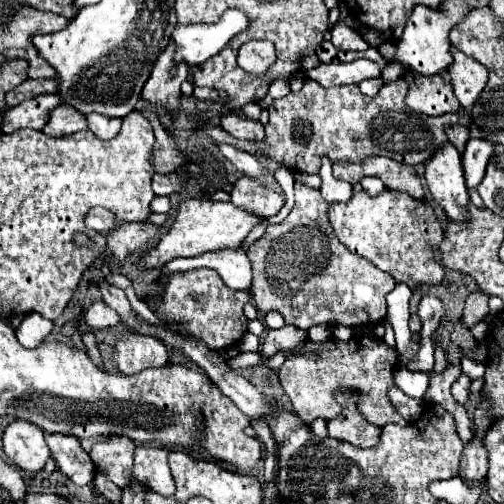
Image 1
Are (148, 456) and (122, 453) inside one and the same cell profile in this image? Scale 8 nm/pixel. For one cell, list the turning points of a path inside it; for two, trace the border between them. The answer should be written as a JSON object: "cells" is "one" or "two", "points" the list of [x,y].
{"cells":"two","points":[[134,481],[133,478],[131,478],[131,468],[133,467],[133,454],[137,446]]}

